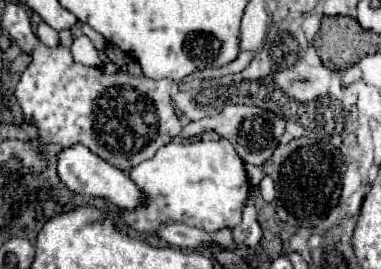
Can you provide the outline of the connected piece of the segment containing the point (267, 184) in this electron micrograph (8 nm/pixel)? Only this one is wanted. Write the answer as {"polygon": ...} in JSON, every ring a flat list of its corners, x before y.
{"polygon":[[265,176,259,184,259,190,261,190,261,196,265,202,273,202,275,198,275,186,273,186,273,180,269,176]]}

